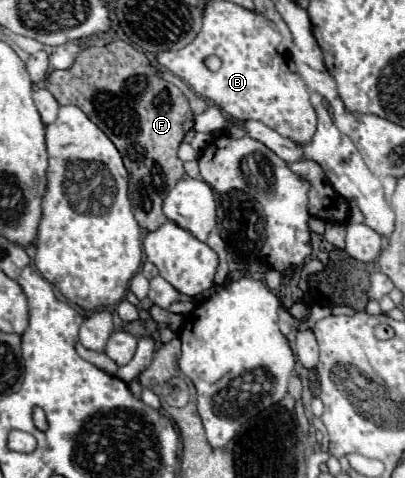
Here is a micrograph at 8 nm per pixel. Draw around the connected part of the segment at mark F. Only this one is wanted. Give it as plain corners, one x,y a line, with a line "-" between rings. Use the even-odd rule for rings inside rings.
116,40
106,46
92,46
86,48
78,54
74,66
70,70
54,70
44,84
52,96
60,104
74,104
84,110
84,114
106,132
106,136
116,144
118,152
124,158
124,166
130,172
128,182
130,182
130,202
132,202
132,212
138,224
150,232
162,226
168,218
162,214
162,202
166,188
176,186
184,178
184,168
182,160
178,158
178,146
184,138
184,134
194,126
194,114
190,110
188,98
172,84
166,82
164,78
158,76
158,70
150,60
146,58
144,52
132,48
128,42

